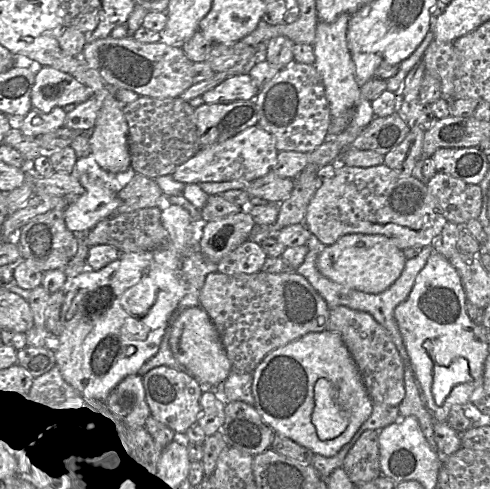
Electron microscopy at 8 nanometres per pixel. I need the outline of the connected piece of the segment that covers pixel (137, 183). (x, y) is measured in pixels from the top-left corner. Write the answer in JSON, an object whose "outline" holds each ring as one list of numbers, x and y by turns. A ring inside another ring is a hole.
{"outline":[[138,173,127,184,127,187,118,193,118,197,121,204,115,214,160,207,166,203,166,196,155,179]]}

